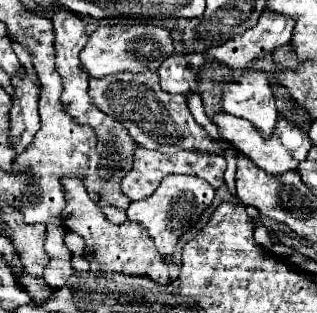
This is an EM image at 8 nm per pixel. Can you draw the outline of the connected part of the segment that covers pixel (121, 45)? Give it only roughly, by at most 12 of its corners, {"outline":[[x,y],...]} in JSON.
{"outline":[[157,24],[99,26],[81,50],[91,78],[157,70],[173,54]]}

